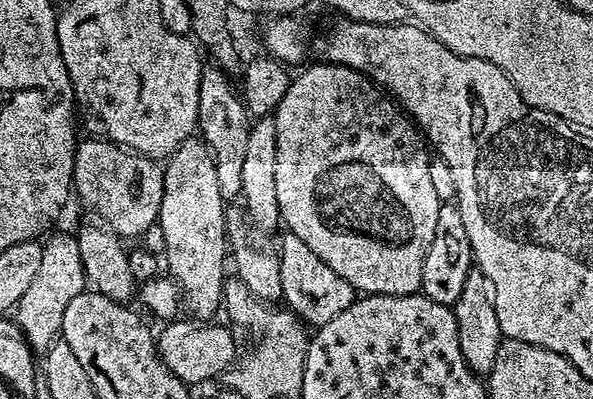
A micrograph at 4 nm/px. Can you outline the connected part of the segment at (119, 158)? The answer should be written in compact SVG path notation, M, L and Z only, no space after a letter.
M92 136L78 141L77 154L73 158L73 185L75 194L81 197L81 202L89 210L98 214L98 219L104 220L109 229L120 234L122 239L137 238L145 234L149 229L154 229L155 223L161 217L161 201L163 200L164 169L154 159L139 154L125 147L110 142L104 138Z

